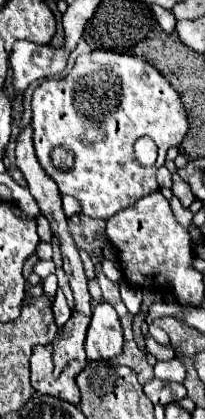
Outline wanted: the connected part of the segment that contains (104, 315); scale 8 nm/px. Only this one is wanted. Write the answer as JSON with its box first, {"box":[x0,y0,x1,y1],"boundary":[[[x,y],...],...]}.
{"box":[86,303,122,361],"boundary":[[[98,303],[92,309],[92,321],[86,335],[86,355],[90,361],[108,361],[122,351],[122,325],[116,311],[108,303]]]}

